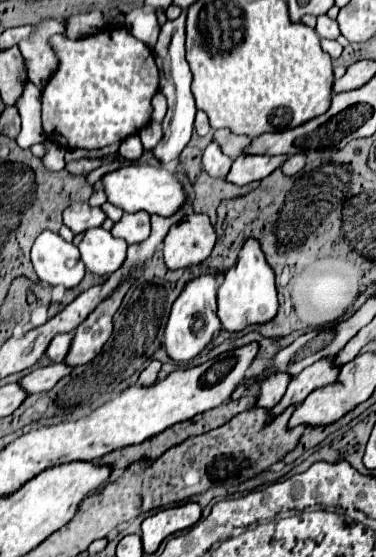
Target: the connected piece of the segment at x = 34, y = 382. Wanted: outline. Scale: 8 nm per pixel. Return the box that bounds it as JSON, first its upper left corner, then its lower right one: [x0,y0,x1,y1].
[20,363,72,393]

